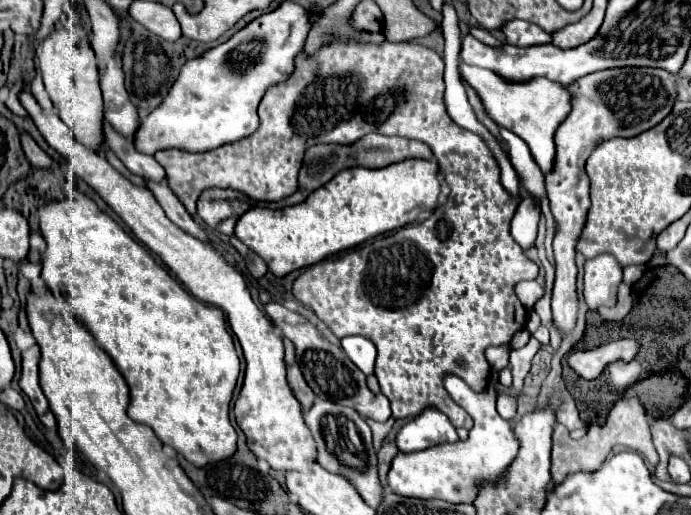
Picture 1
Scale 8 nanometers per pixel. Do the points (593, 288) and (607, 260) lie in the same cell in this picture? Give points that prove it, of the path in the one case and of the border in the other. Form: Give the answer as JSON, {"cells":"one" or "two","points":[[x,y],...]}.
{"cells":"one","points":[[600,274]]}

